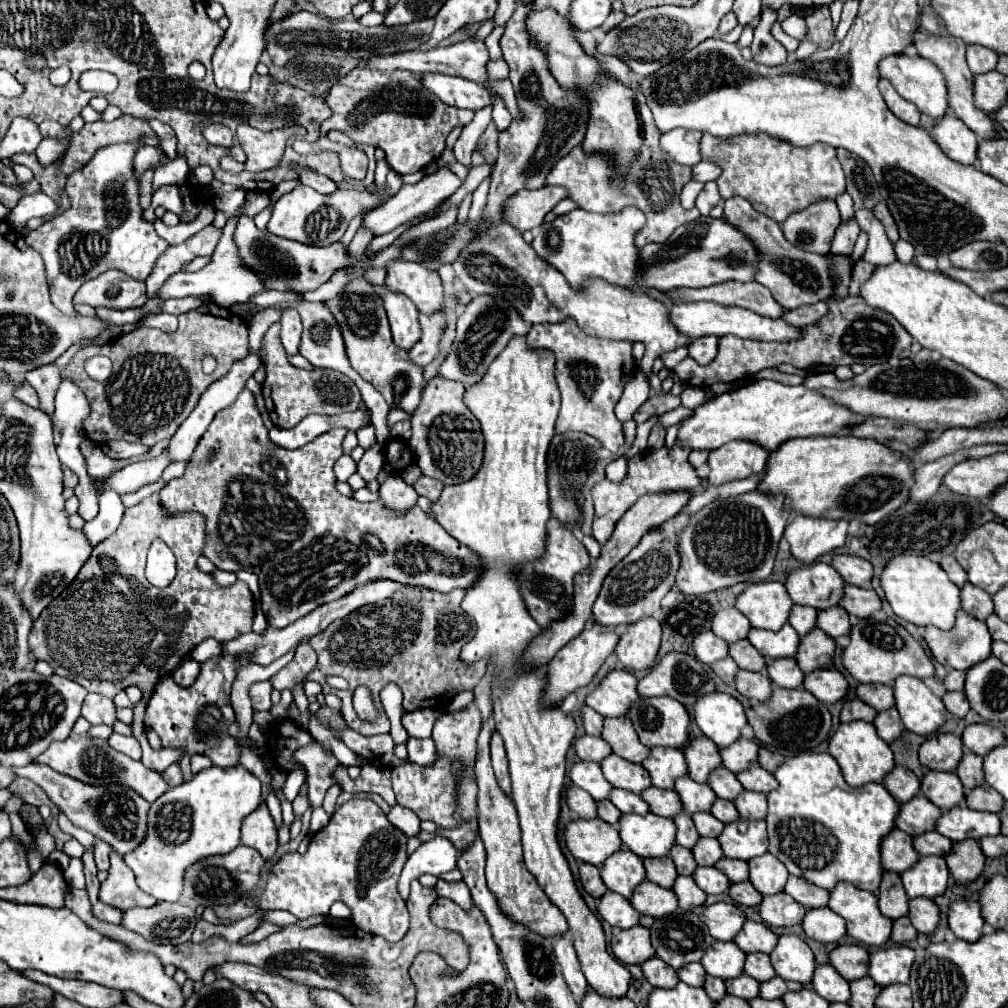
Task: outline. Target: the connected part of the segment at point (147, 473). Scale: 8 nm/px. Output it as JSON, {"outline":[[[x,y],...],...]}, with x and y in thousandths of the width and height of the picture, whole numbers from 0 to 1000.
{"outline":[[[159,450],[159,452],[151,454],[151,456],[129,460],[125,464],[113,468],[111,472],[107,472],[101,478],[101,488],[113,486],[119,492],[121,490],[131,490],[131,488],[139,486],[141,482],[155,478],[165,462],[167,462],[167,452],[165,450]]]}

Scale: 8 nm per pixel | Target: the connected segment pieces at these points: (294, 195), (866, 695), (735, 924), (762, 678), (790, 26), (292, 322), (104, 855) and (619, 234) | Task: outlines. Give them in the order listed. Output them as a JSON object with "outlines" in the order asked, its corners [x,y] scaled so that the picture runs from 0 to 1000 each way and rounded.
{"outlines":[[[[381,159],[375,161],[373,165],[373,188],[363,190],[363,188],[333,188],[331,192],[317,192],[308,185],[296,183],[292,188],[282,192],[270,208],[270,216],[266,220],[266,228],[278,236],[294,238],[306,244],[327,244],[339,236],[343,230],[347,218],[353,212],[359,212],[359,208],[371,206],[377,200],[377,192],[383,190],[383,173],[385,173],[385,163]]],[[[853,679],[849,683],[849,688],[855,696],[859,696],[861,700],[865,700],[867,704],[881,704],[887,702],[887,687],[883,681],[875,681],[875,679]]],[[[710,895],[700,899],[696,909],[706,931],[714,935],[728,933],[740,915],[740,907],[730,897],[722,895]]],[[[732,665],[730,671],[730,685],[746,694],[758,696],[766,688],[766,677],[758,667],[742,667],[742,665]]],[[[782,16],[780,20],[776,20],[776,30],[780,32],[780,34],[784,34],[786,38],[790,38],[790,40],[796,40],[798,38],[798,20],[790,20],[790,16]]],[[[284,306],[280,310],[278,321],[280,321],[278,335],[280,335],[282,347],[286,349],[286,353],[296,351],[296,343],[298,343],[298,337],[300,337],[300,317],[296,315],[296,310],[292,306]]],[[[95,832],[93,839],[93,853],[97,863],[107,863],[107,849],[111,845],[111,839],[105,835]]],[[[625,204],[615,212],[597,214],[579,208],[567,208],[560,214],[538,222],[536,232],[528,238],[528,246],[536,256],[542,256],[550,266],[554,266],[567,286],[575,286],[581,276],[599,276],[605,282],[631,288],[629,272],[633,266],[633,246],[629,244],[629,230],[641,222],[637,208]]]]}

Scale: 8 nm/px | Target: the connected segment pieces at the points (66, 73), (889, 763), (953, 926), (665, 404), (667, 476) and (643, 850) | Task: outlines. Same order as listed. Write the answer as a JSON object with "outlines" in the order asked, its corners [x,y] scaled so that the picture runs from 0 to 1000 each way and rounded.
{"outlines":[[[[60,65],[58,69],[54,69],[50,73],[50,81],[56,83],[56,85],[63,85],[67,79],[69,79],[69,69],[65,65]]],[[[859,716],[833,718],[833,722],[823,732],[823,748],[833,758],[837,774],[843,780],[877,776],[879,768],[883,768],[883,764],[887,764],[887,760],[889,760],[883,740],[879,736],[875,736],[875,732],[871,732],[871,726],[867,724],[867,718],[859,718]]],[[[952,893],[946,895],[942,899],[940,905],[940,919],[942,923],[958,935],[970,935],[974,931],[974,919],[976,919],[976,911],[974,911],[974,899],[970,895],[964,893]]],[[[653,391],[653,393],[645,393],[629,411],[629,417],[631,421],[643,417],[647,411],[659,411],[663,407],[669,407],[673,405],[677,399],[675,399],[675,393],[667,393],[667,391]]],[[[669,440],[667,446],[657,444],[651,448],[637,448],[623,456],[623,472],[619,478],[615,478],[615,480],[609,480],[605,476],[593,478],[587,486],[589,504],[591,504],[589,522],[587,522],[589,534],[595,540],[605,536],[605,530],[609,528],[613,514],[617,514],[617,510],[625,502],[629,502],[629,498],[633,498],[633,494],[639,490],[663,490],[663,488],[675,488],[675,486],[688,488],[694,482],[694,474],[690,472],[688,464],[683,460],[683,450],[685,450],[685,446],[679,446],[673,440]]],[[[617,808],[615,831],[635,851],[661,851],[669,839],[669,815],[651,808]]]]}

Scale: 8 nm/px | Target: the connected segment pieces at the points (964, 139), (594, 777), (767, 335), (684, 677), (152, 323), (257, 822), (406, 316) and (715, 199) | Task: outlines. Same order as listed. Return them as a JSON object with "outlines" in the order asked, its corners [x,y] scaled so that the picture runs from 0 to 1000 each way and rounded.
{"outlines":[[[[937,113],[929,119],[927,127],[923,129],[927,141],[940,153],[940,157],[952,163],[966,163],[970,135],[946,113]]],[[[573,756],[573,758],[569,758],[569,762],[565,766],[565,772],[567,772],[567,776],[571,780],[575,780],[581,786],[585,786],[589,794],[593,794],[593,792],[601,794],[605,790],[607,780],[605,780],[605,776],[601,776],[595,758]]],[[[687,300],[687,302],[669,302],[665,304],[665,319],[677,327],[677,331],[685,335],[694,335],[700,331],[710,331],[710,333],[720,333],[728,331],[734,335],[748,335],[748,337],[768,337],[768,339],[778,339],[778,337],[788,337],[792,333],[792,325],[780,321],[778,317],[766,317],[754,312],[748,312],[740,306],[732,304],[712,304],[708,300]]],[[[661,649],[635,677],[633,677],[633,687],[639,692],[653,692],[653,690],[665,690],[673,696],[677,696],[681,700],[681,704],[685,706],[688,702],[688,696],[694,690],[706,688],[710,687],[710,679],[706,675],[706,671],[698,665],[698,661],[687,651],[687,649]]],[[[167,311],[147,312],[141,315],[139,321],[145,325],[159,325],[163,329],[173,329],[177,323],[177,315],[175,313]]],[[[262,798],[254,806],[250,806],[248,810],[242,812],[240,837],[254,841],[264,853],[268,853],[274,847],[276,827],[274,827],[272,813],[270,813],[270,810]]],[[[373,284],[373,292],[379,296],[391,339],[401,347],[407,347],[417,337],[415,306],[407,300],[407,296],[387,288],[385,284]]],[[[702,181],[698,183],[698,188],[692,192],[690,196],[690,206],[694,208],[694,212],[704,212],[704,208],[714,200],[714,192],[710,187],[710,181]]]]}

